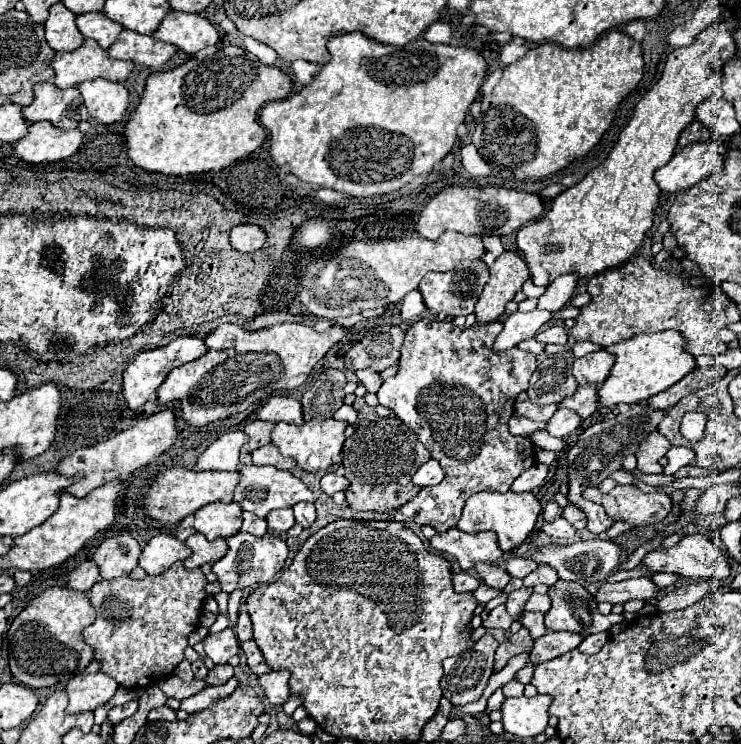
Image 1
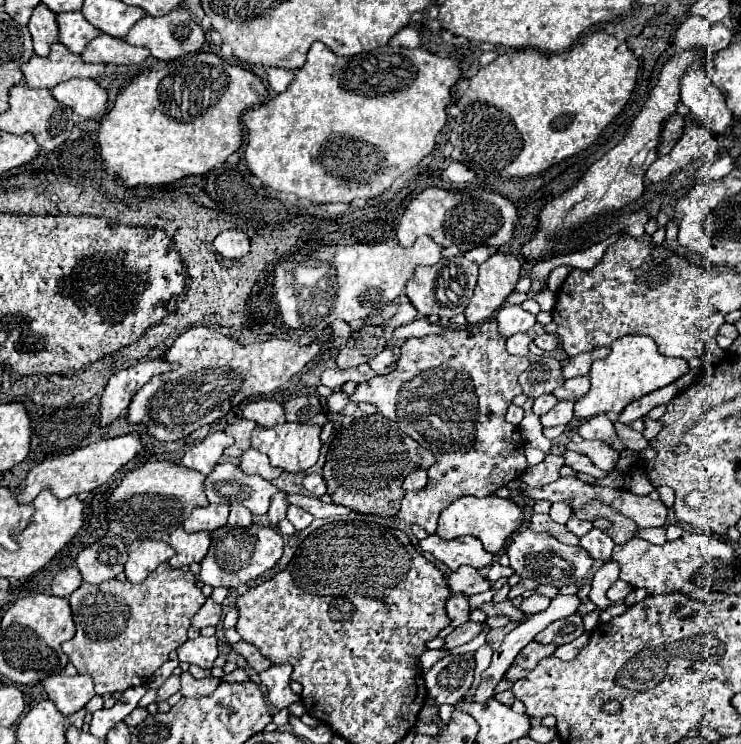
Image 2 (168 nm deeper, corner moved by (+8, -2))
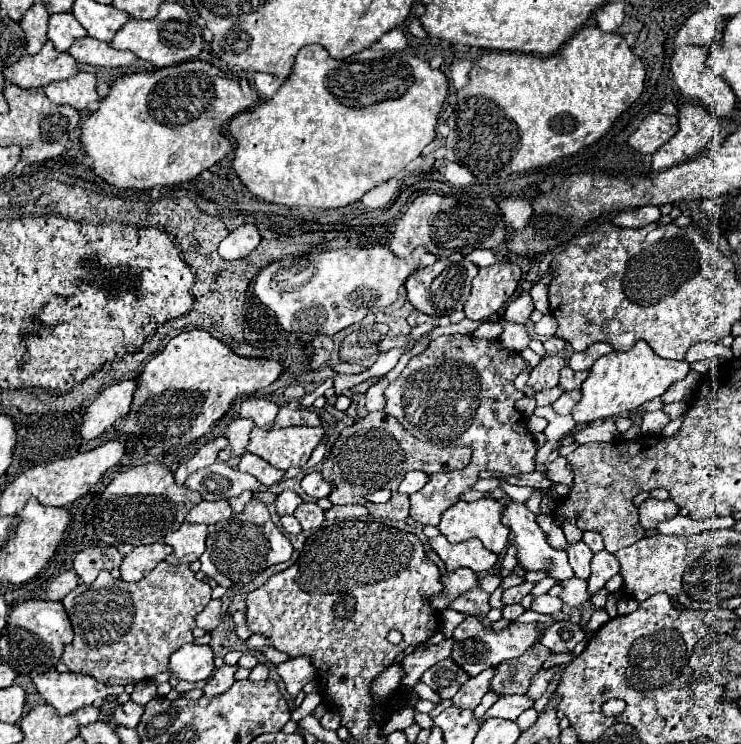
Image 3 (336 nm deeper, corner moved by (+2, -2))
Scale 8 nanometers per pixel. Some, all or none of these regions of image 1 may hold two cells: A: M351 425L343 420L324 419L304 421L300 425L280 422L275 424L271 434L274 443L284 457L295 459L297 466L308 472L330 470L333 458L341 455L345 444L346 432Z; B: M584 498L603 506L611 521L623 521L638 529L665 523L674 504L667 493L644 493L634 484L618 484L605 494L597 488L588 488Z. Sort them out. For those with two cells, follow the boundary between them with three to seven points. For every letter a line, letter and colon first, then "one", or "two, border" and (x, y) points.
A: one
B: one

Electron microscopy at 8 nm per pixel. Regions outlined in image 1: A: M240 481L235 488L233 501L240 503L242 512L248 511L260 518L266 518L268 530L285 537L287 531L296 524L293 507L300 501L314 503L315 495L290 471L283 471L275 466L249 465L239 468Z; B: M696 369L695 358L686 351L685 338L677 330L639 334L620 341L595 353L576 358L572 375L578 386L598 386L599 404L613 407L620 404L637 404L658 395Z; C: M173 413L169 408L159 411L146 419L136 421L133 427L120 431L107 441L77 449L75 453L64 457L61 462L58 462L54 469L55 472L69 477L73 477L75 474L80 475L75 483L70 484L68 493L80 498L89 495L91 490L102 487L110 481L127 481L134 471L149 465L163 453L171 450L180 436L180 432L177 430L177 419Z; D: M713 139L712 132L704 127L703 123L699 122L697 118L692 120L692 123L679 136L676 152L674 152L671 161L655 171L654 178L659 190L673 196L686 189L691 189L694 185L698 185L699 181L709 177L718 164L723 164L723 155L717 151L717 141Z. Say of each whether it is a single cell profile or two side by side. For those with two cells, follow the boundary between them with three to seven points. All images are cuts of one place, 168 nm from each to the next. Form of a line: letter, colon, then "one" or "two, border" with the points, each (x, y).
A: two, border (292, 508), (275, 508), (266, 517)
B: two, border (606, 348), (614, 357), (614, 361), (610, 373), (598, 386)
C: one
D: two, border (712, 140), (686, 144), (676, 152)

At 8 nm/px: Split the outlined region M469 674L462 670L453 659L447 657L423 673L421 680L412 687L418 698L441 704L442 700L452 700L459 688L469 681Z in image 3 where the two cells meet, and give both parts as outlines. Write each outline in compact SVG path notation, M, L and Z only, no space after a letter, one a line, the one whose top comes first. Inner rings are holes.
M447 657L440 663L427 669L421 677L421 681L431 687L441 700L452 700L459 688L469 681L469 674L462 670L453 659Z
M418 681L418 683L412 687L417 692L418 698L431 701L434 704L441 704L441 698L437 696L437 693L435 691L431 690L431 687L429 685L426 685L423 683L423 681Z

